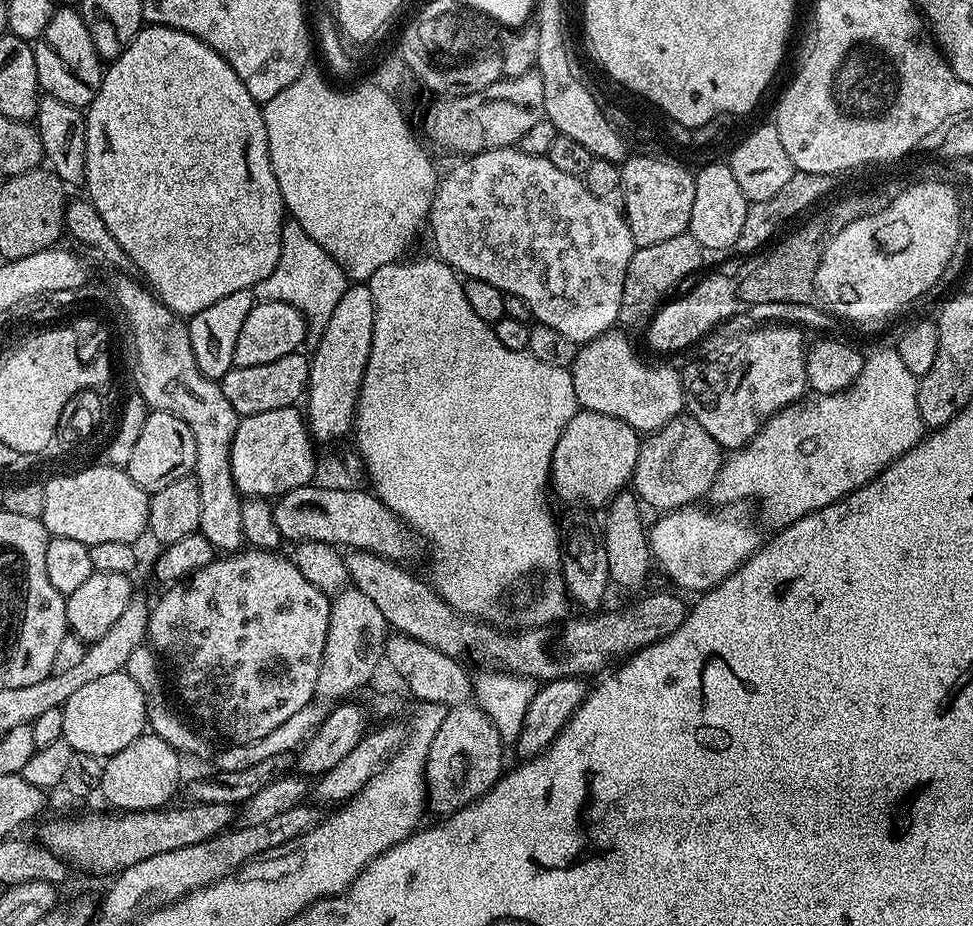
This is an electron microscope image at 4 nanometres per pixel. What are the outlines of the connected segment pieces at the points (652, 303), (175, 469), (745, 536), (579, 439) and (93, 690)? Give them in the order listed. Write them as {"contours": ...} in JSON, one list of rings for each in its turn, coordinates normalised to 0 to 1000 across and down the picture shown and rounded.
{"contours":[[[[707,251],[697,253],[697,257],[689,257],[679,263],[655,268],[647,279],[647,287],[643,287],[643,305],[639,305],[636,349],[661,351],[669,346],[706,298],[714,299],[720,293],[718,289],[724,285],[724,276],[726,278],[725,268]]],[[[153,444],[150,460],[146,460],[146,469],[142,469],[138,491],[129,506],[134,516],[138,516],[148,531],[155,533],[166,529],[166,525],[175,525],[175,521],[183,521],[183,516],[198,513],[200,504],[201,483],[195,460],[174,445]]],[[[720,546],[702,548],[696,552],[683,552],[674,567],[665,571],[666,591],[671,606],[678,608],[678,613],[696,631],[696,636],[704,640],[723,641],[738,633],[754,616],[758,616],[766,605],[770,605],[781,592],[783,580],[779,571],[773,567],[773,562],[761,550],[761,546],[748,546],[745,553],[727,553]]],[[[610,443],[592,444],[590,451],[582,456],[578,473],[573,473],[573,482],[569,486],[565,527],[570,539],[572,536],[580,544],[592,544],[588,546],[599,546],[604,551],[620,550],[636,531],[646,526],[649,516],[653,512],[659,476],[659,468],[643,460],[643,456],[635,451],[627,451],[627,447],[615,447]]],[[[128,725],[106,729],[81,742],[66,759],[65,766],[64,797],[75,812],[110,819],[134,806],[134,801],[149,794],[152,786],[152,758],[148,746]]]]}

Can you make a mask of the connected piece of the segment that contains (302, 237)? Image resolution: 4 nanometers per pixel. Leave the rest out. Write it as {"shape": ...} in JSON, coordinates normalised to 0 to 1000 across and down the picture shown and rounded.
{"shape":[[[299,235],[293,237],[290,248],[290,270],[286,274],[286,287],[282,287],[282,296],[277,300],[269,300],[261,312],[264,325],[285,324],[302,330],[317,347],[317,353],[322,360],[332,359],[335,348],[339,348],[339,339],[343,339],[343,330],[347,330],[347,322],[351,322],[355,311],[360,303],[353,292],[306,244],[306,240]]]}

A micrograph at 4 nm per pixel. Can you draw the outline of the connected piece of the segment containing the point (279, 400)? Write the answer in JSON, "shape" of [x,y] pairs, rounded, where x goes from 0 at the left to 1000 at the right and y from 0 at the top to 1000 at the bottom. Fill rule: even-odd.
{"shape":[[[311,379],[299,380],[294,382],[294,387],[272,391],[270,395],[238,396],[224,414],[236,438],[240,438],[244,450],[273,447],[273,443],[290,443],[307,437],[316,424],[319,404],[319,389],[312,383]]]}

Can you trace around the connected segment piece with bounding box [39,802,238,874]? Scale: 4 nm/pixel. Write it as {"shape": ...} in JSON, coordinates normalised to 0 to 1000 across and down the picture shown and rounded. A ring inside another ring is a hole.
{"shape":[[[228,866],[194,867],[193,873],[177,871],[170,870],[155,877],[95,877],[82,883],[53,886],[42,896],[40,906],[46,916],[67,931],[78,932],[95,942],[118,944],[138,935],[138,931],[146,931],[146,927],[212,909],[225,898],[238,894],[245,881],[239,869]]]}

